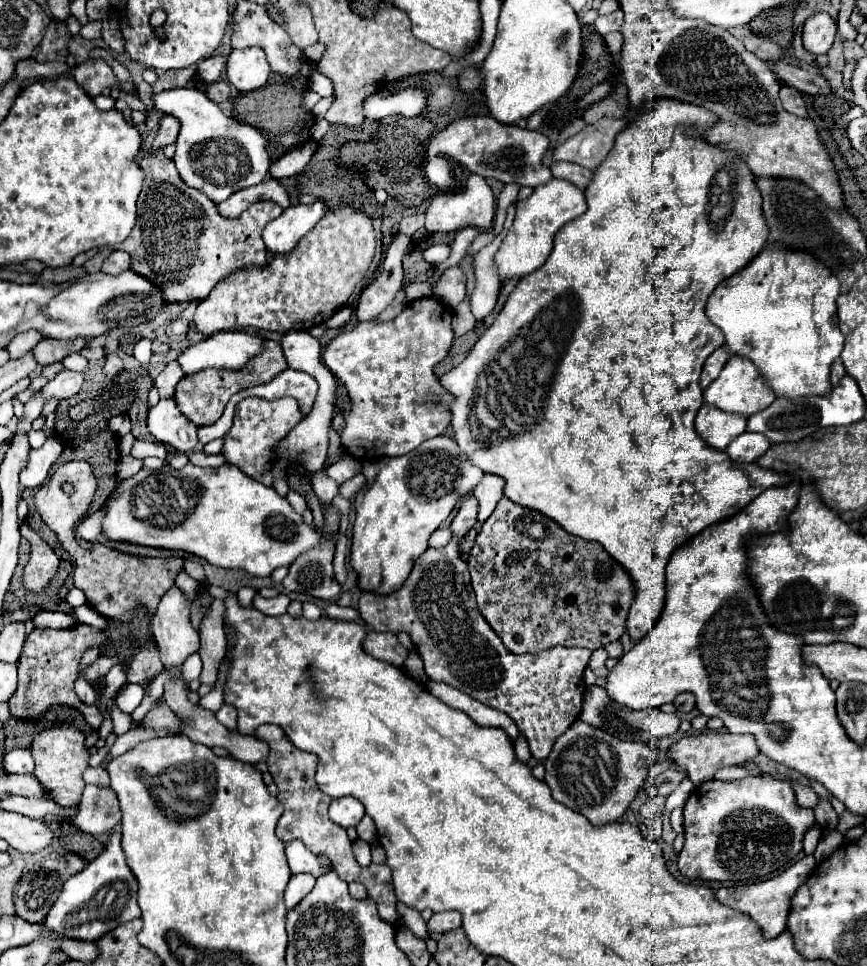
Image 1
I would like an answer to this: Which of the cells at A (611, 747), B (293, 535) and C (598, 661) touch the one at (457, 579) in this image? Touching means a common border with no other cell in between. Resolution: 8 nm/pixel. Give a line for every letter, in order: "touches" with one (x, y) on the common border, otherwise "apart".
A: touches (558, 738)
B: apart
C: touches (589, 658)

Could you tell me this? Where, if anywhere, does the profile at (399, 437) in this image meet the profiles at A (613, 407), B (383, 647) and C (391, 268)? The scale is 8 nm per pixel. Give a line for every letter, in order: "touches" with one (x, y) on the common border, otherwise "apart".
A: touches (451, 394)
B: apart
C: touches (366, 320)

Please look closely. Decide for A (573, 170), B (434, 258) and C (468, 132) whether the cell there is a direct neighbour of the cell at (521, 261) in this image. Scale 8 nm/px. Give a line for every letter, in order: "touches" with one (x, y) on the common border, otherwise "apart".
A: touches (569, 182)
B: apart
C: touches (543, 183)

